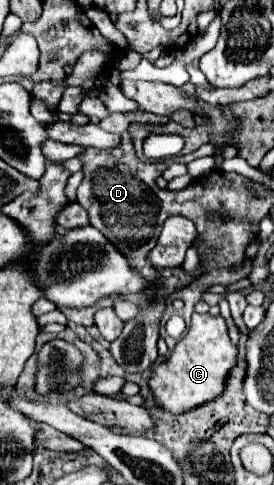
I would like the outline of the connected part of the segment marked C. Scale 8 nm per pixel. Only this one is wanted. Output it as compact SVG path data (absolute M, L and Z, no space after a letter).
M194 312L192 326L188 334L176 344L176 350L164 364L156 364L152 368L148 388L156 400L156 406L170 414L182 414L216 400L224 392L230 370L236 366L236 354L238 348L228 338L224 318Z

